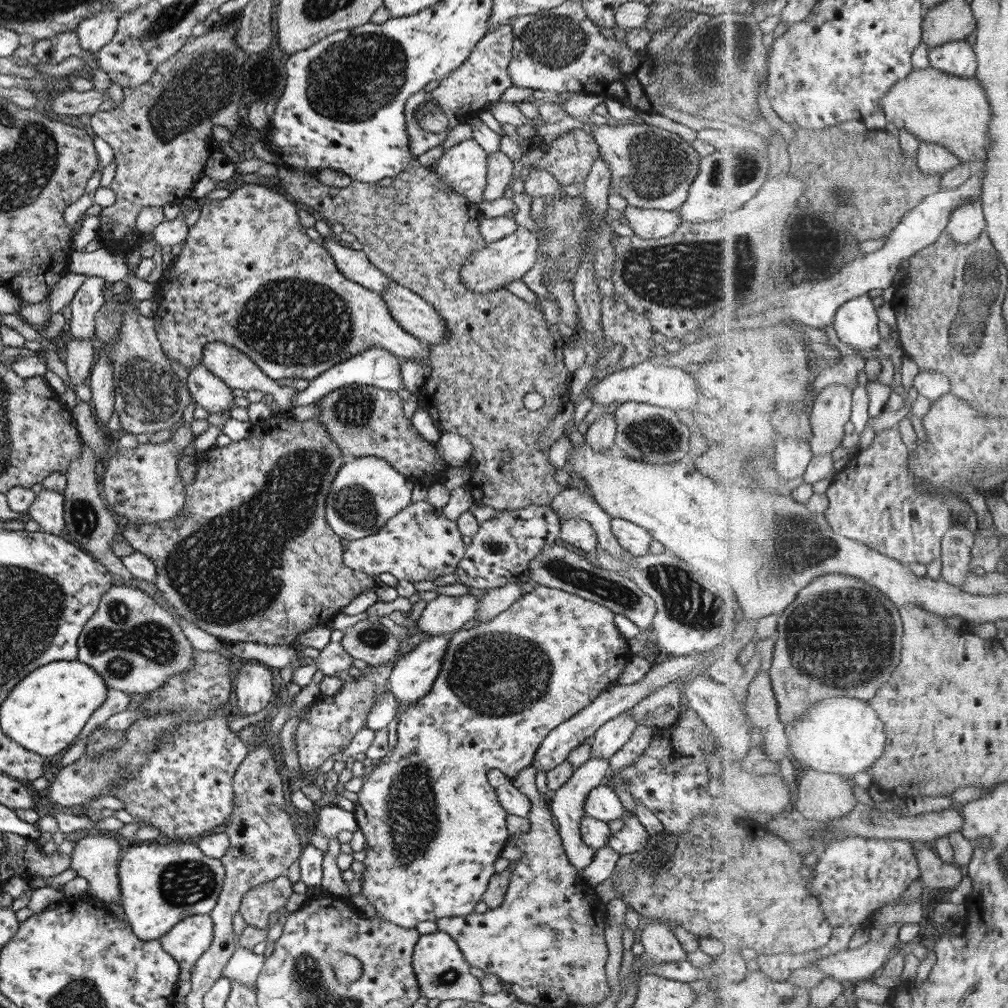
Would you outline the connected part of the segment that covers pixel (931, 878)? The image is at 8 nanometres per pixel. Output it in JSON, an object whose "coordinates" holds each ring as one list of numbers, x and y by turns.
{"coordinates":[[926,843,914,844,914,847,922,869,921,882,924,886,953,889,963,880,959,866,944,861]]}

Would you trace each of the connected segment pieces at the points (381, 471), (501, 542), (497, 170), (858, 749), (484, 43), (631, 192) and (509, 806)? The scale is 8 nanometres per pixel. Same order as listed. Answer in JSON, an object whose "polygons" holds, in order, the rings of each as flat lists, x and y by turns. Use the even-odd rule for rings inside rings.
{"polygons":[[[376,456,346,458,337,469,325,499,325,522,337,536,347,541,371,536,410,503,412,483,386,460]],[[530,504,519,510,503,509,502,513,480,522,478,531,464,548,463,557,453,572,455,584,487,590,527,582,527,563,541,553,543,546,554,544,558,539,560,522,547,504]],[[501,151,486,155,486,185,483,189,482,198,491,202,505,196,505,186,512,178,513,163]],[[848,697,829,698,822,700,792,724,785,724,786,733,790,738,790,754,794,756,793,764,798,771,815,769,822,773,844,775,848,778,860,772,869,771,885,754,888,745,888,732,883,719,869,701]],[[508,21,483,35,471,49,467,60,443,77,437,88,431,92,417,92,407,98,402,113,405,133,409,139,409,152,413,158,441,144,456,125,466,124,466,120,477,117,483,108,499,101,503,90,512,86,511,78,507,77,507,64,512,53,511,41]],[[647,124,619,126,590,125,591,136,598,147,598,156,605,161,610,174,610,190,627,201,628,207,673,211,681,207,687,196,688,186,698,171,702,149,694,149,685,140,661,128]],[[488,770,486,779,494,788,496,799,507,815,530,817,532,808,530,800,523,796,523,793,519,792,500,770]]]}

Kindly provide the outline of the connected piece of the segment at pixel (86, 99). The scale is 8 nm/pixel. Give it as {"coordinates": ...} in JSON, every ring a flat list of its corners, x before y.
{"coordinates":[[109,83,106,90,95,91,94,89,88,92,74,92,73,90,65,90,57,96,51,98,51,110,54,115,79,116,86,112,95,112,98,106,111,100,115,105,113,110,118,110,123,102,122,88,119,88,115,83]]}

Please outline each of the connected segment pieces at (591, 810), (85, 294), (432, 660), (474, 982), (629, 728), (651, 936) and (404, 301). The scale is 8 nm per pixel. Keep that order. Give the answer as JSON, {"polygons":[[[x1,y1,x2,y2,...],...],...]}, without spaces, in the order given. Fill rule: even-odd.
{"polygons":[[[605,784,592,788,587,793,582,807,584,816,601,822,609,823,611,820,621,818,624,814,624,808,614,789]],[[89,276,75,291,68,302,70,323,66,327,67,335,73,340,89,340,94,334,94,314,102,305,102,285,107,284,98,276]],[[431,635,399,657,388,676,387,690,398,704,416,704,429,690,440,669,448,639]],[[435,931,432,934,419,935,415,943,411,966,418,980,420,996,437,998,437,1000,464,1000,477,1002,481,998,481,986,478,975,472,975,468,963,459,950,457,943,444,932]],[[629,711,614,716,604,722,591,738,590,757,606,758,621,748,638,725]],[[651,920,636,935,636,940,641,942,644,948,640,958,648,963,661,964,686,960,686,953,675,938,671,924]],[[389,282,380,296,391,318,407,334,434,345,448,336,441,317,435,309,411,289]]]}

